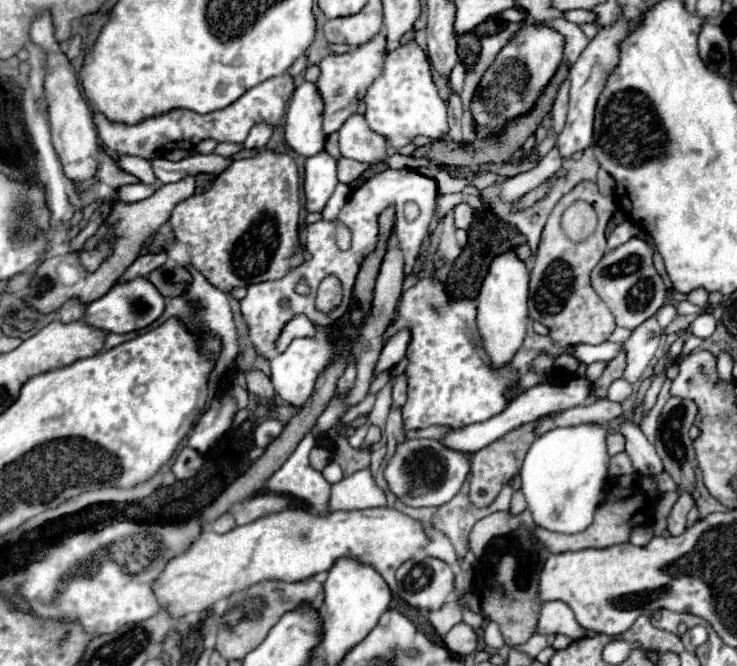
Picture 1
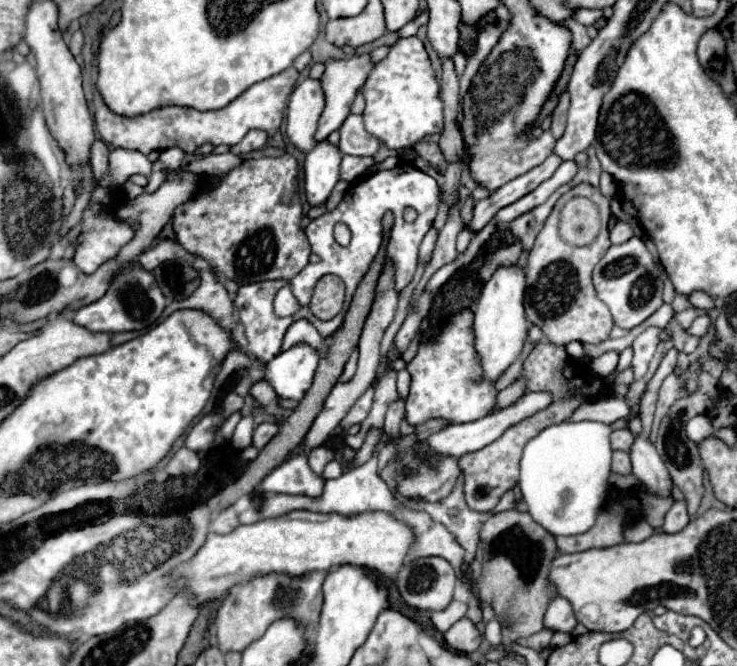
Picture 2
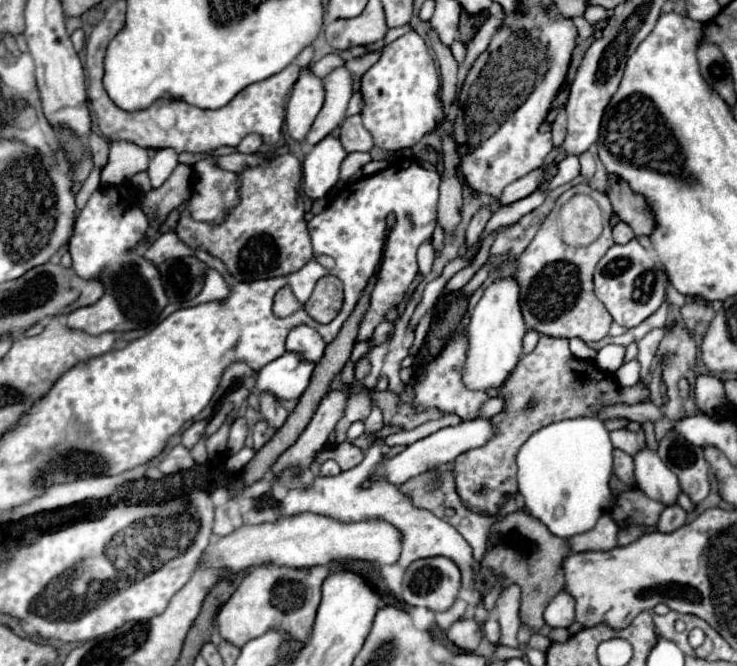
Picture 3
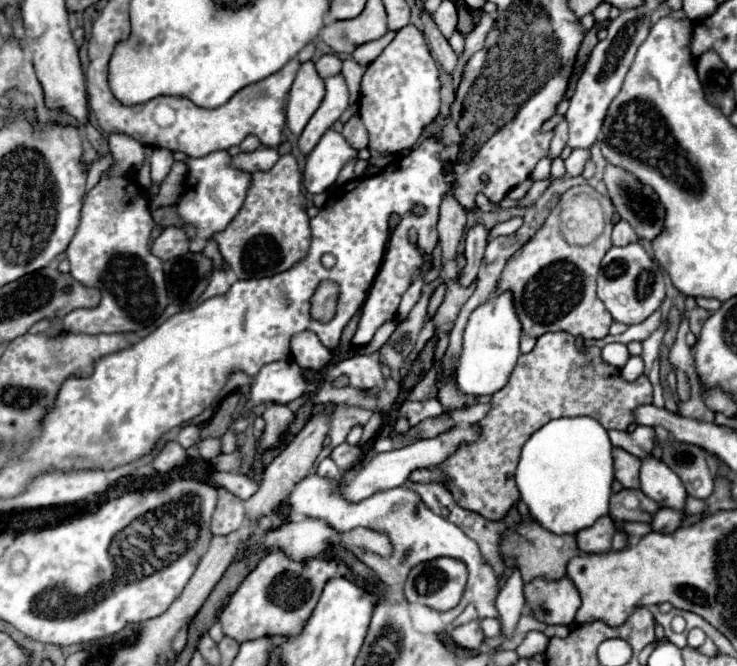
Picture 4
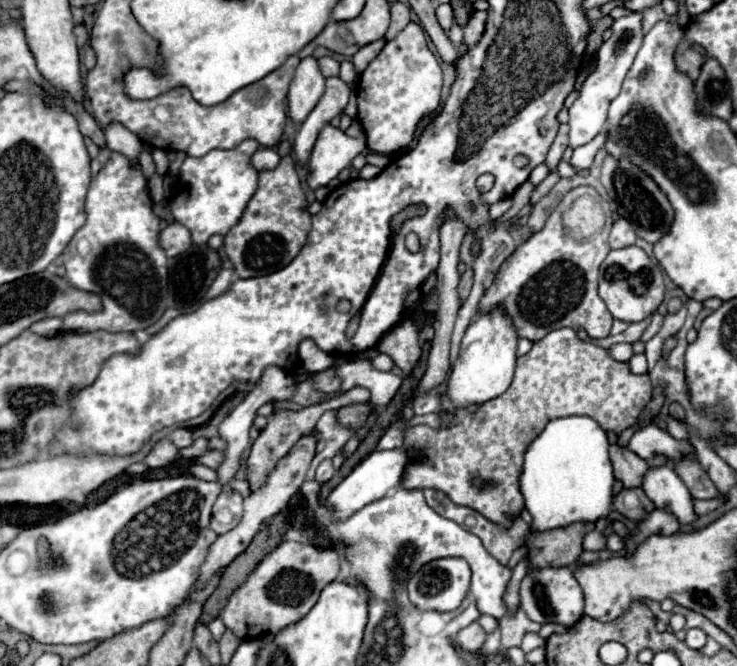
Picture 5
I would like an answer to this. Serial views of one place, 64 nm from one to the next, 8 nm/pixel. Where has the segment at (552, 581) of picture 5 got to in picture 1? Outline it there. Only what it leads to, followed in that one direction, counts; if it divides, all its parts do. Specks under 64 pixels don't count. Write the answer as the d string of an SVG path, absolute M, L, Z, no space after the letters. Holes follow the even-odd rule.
M562 600L544 602L538 620L540 634L566 634L574 640L584 636L584 628L574 620L574 612Z

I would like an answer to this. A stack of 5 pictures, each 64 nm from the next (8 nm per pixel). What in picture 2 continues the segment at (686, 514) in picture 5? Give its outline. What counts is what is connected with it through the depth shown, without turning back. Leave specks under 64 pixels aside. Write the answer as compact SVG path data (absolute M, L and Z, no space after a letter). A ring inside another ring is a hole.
M634 436L634 444L630 450L632 458L632 474L644 484L644 488L660 498L672 496L672 478L660 460L652 442L644 440L642 436Z

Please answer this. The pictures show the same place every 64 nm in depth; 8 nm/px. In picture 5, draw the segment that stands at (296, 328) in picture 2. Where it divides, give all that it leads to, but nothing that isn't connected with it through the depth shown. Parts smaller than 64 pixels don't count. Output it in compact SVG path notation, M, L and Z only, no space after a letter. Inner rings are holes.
M304 340L304 344L300 344L298 350L300 350L300 358L304 362L304 368L308 372L322 372L334 364L334 358L328 356L326 352L320 352L316 348L316 344L312 344L312 340Z

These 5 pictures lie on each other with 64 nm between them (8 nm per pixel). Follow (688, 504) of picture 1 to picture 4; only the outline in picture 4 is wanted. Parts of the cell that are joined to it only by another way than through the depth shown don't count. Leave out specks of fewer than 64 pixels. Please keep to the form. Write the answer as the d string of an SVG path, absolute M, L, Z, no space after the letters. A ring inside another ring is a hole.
M660 508L652 518L652 530L654 532L674 532L682 522L682 514L672 508Z

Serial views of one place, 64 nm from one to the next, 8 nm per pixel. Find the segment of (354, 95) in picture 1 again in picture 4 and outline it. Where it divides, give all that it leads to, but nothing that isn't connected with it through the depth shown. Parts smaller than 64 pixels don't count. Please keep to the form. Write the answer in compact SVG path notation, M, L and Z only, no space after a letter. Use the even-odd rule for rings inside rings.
M342 74L326 78L326 96L298 138L298 148L304 156L308 156L312 152L312 148L318 144L320 136L328 128L332 128L332 124L342 116L342 112L346 108L348 108L348 86L346 86Z

